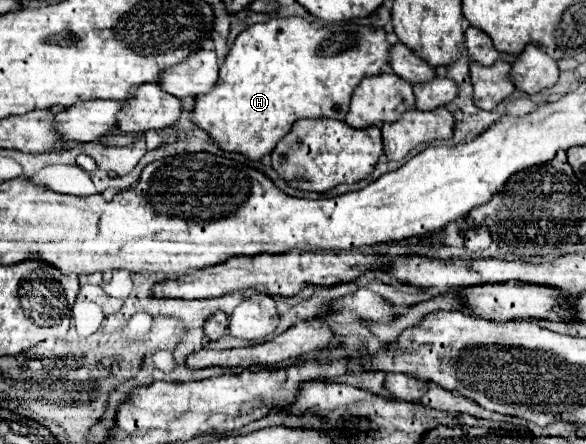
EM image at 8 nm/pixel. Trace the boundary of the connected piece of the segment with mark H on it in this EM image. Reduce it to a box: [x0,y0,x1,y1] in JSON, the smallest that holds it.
[192,18,390,160]

